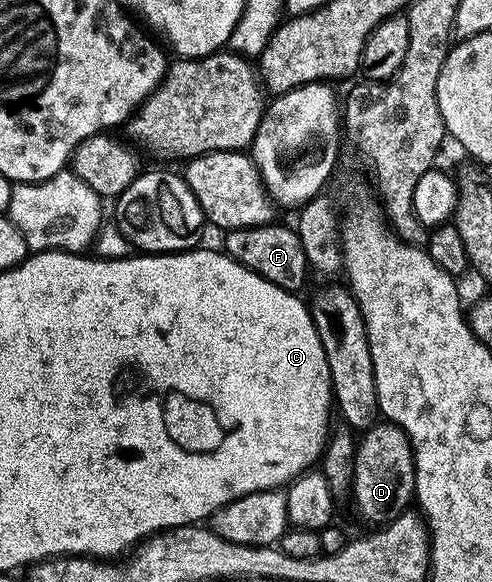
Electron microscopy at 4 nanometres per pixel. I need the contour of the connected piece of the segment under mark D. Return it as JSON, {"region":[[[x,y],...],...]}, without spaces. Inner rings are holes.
{"region":[[[378,421],[373,427],[366,429],[362,436],[356,445],[351,498],[354,498],[365,519],[373,521],[373,524],[384,524],[395,520],[414,501],[415,456],[408,436],[396,424]]]}

